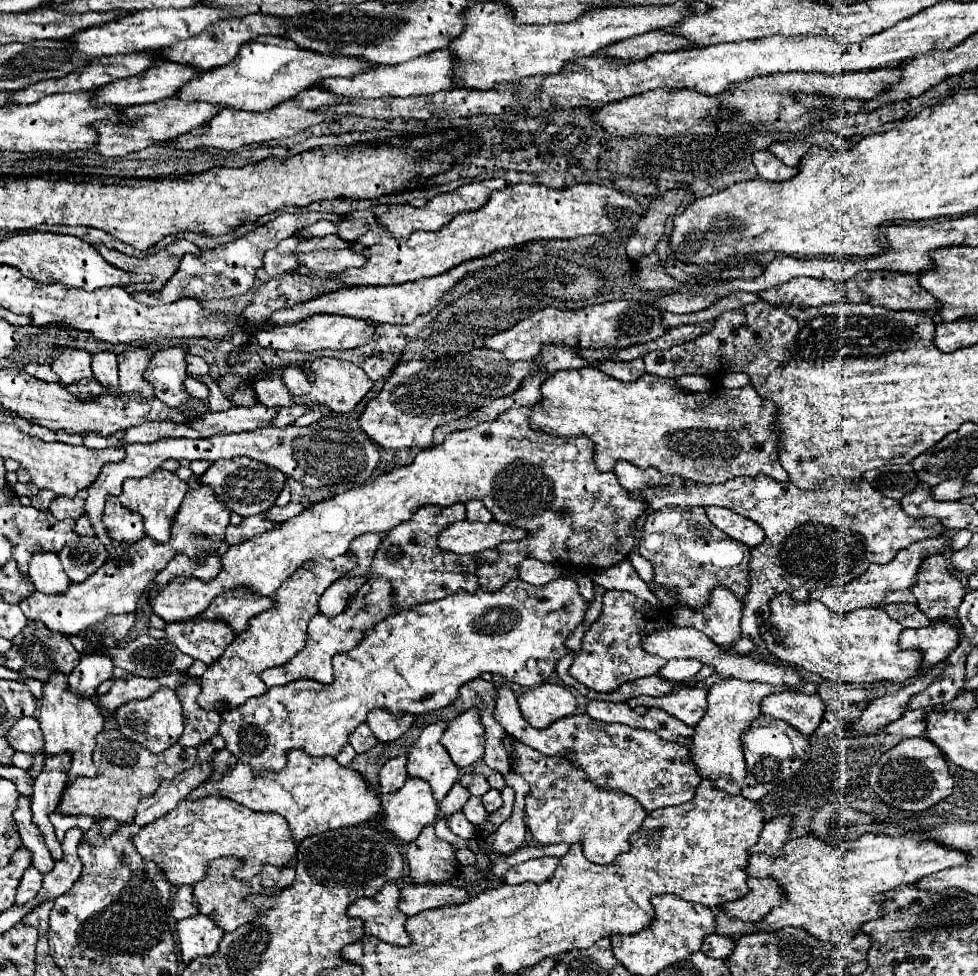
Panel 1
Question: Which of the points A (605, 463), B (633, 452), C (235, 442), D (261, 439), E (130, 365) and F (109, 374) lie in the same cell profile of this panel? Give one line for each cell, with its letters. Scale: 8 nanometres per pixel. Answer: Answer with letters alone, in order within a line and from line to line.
A B
C D
E
F

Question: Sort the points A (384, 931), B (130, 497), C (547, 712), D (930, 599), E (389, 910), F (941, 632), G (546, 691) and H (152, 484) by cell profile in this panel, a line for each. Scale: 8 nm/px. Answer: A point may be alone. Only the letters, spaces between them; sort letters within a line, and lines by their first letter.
A E
B H
C G
D
F

